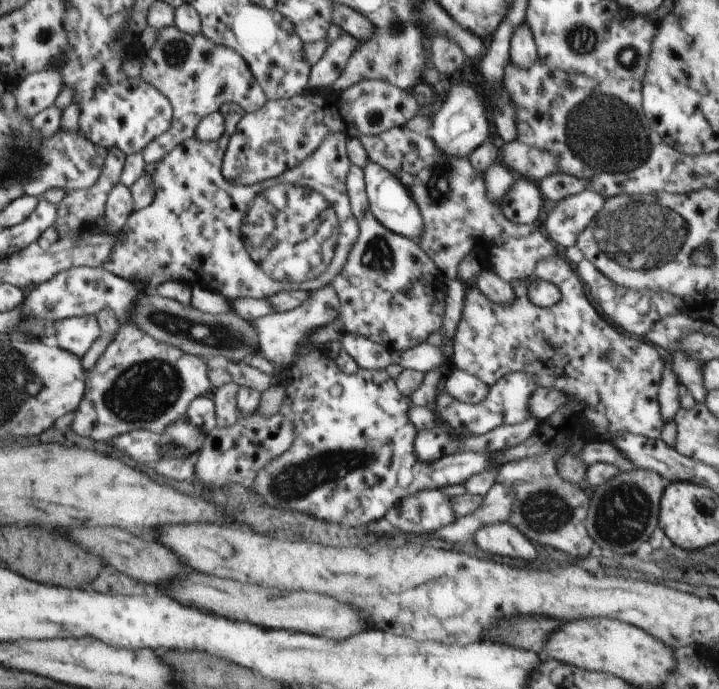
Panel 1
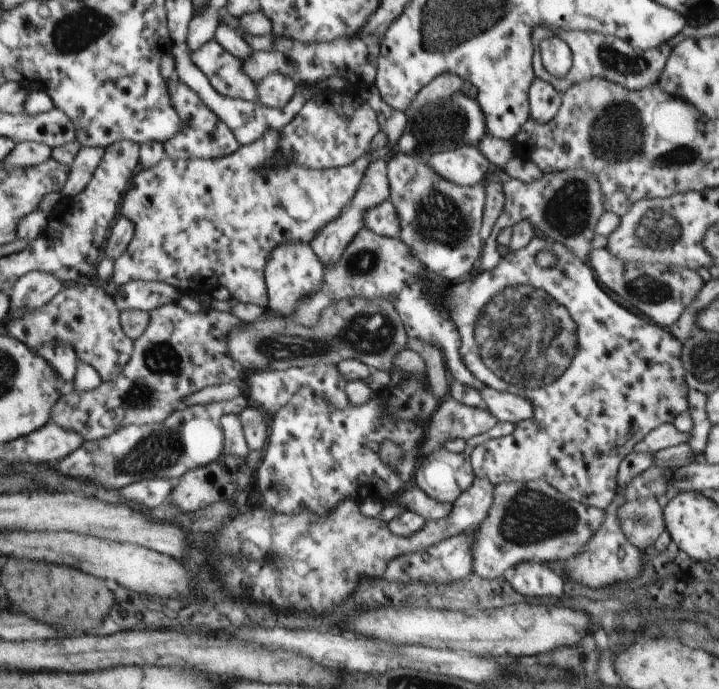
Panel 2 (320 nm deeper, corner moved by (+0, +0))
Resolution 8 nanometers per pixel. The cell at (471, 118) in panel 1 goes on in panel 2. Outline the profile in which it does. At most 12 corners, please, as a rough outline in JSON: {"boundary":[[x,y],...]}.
{"boundary":[[472,145],[431,154],[426,163],[461,187],[493,169]]}

